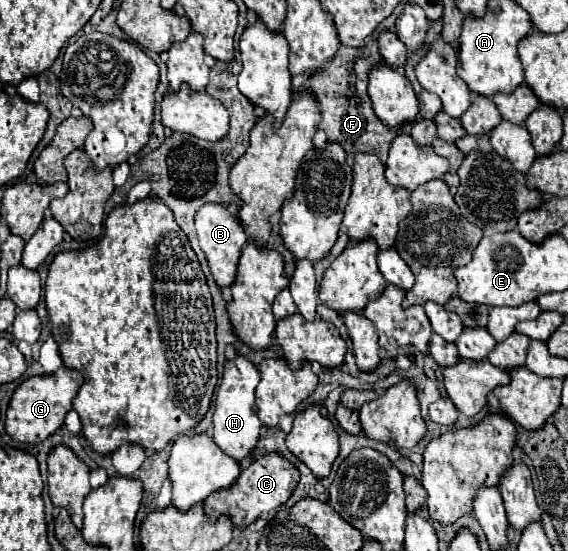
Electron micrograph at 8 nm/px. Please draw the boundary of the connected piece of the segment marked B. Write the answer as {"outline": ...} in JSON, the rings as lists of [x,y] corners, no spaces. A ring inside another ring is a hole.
{"outline":[[[206,203],[204,207],[200,207],[200,211],[196,213],[196,233],[198,233],[198,241],[202,251],[206,253],[210,271],[216,279],[216,283],[220,287],[232,285],[236,279],[236,267],[238,267],[238,259],[240,259],[240,251],[248,241],[246,231],[242,229],[242,223],[236,215],[232,215],[226,207],[220,207],[216,203]]]}

